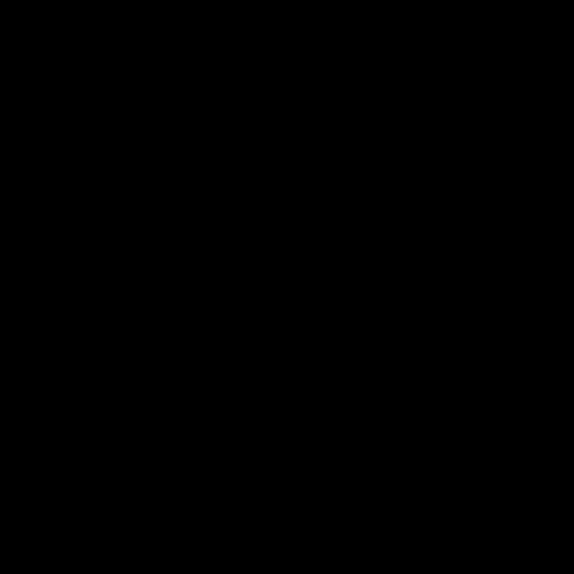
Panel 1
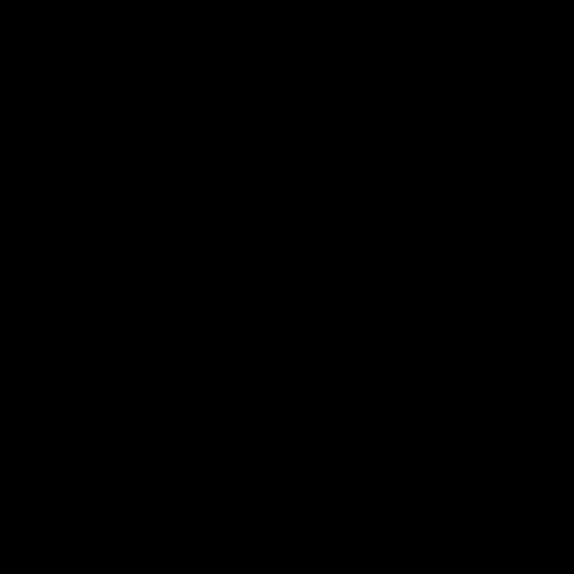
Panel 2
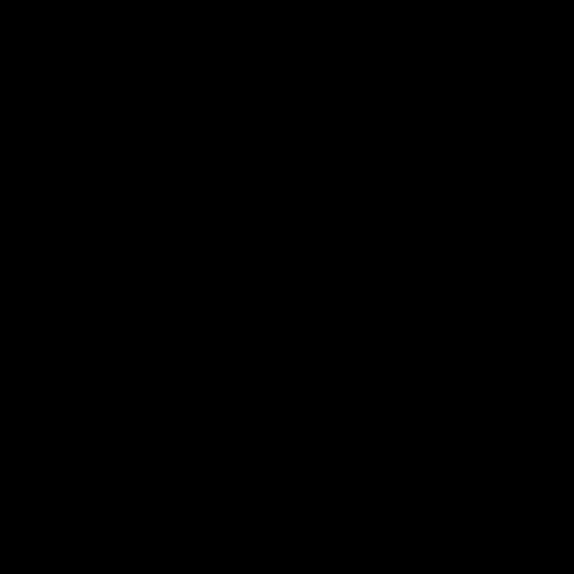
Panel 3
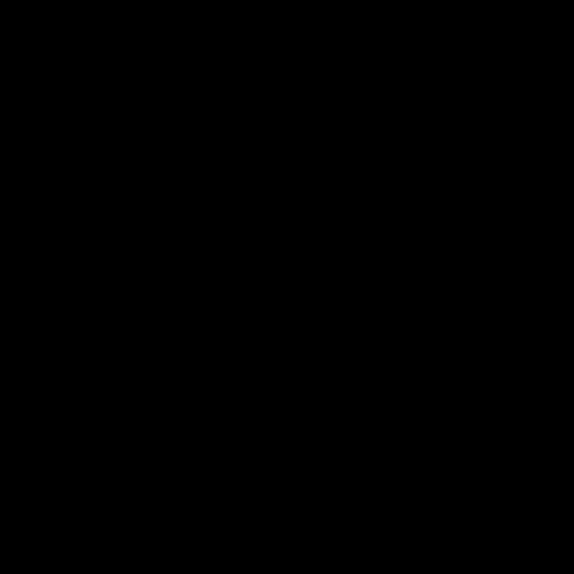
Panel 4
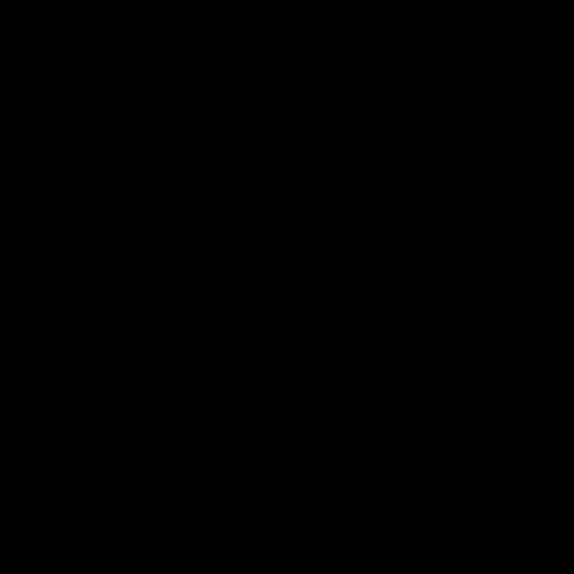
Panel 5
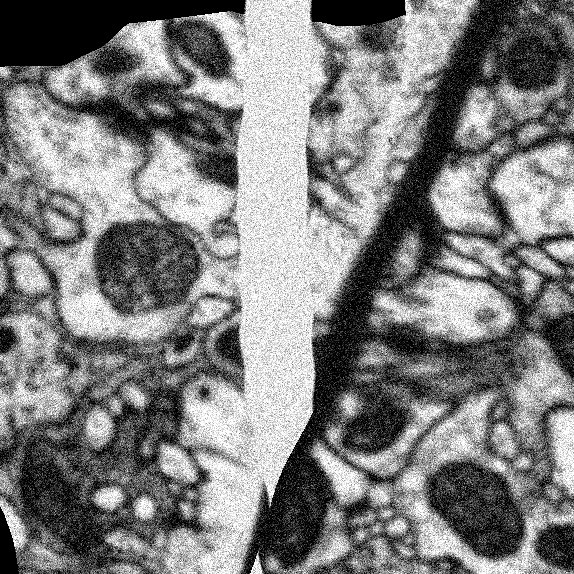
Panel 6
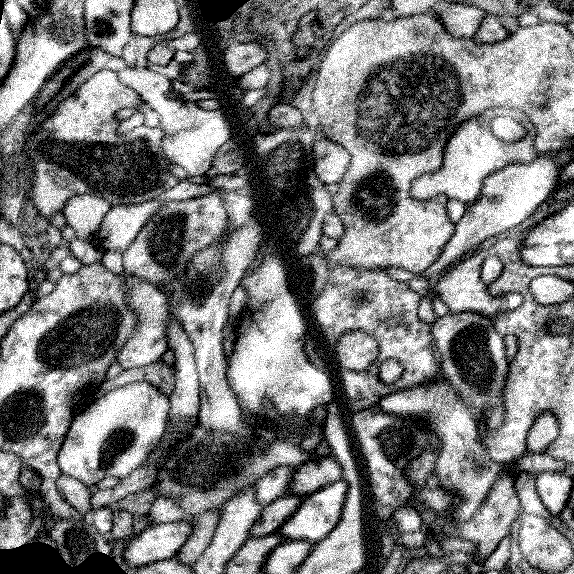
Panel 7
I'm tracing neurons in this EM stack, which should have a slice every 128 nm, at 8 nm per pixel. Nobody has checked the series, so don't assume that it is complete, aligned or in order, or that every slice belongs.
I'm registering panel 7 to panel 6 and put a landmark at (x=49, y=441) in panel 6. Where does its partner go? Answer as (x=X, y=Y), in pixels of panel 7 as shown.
(x=269, y=1)

